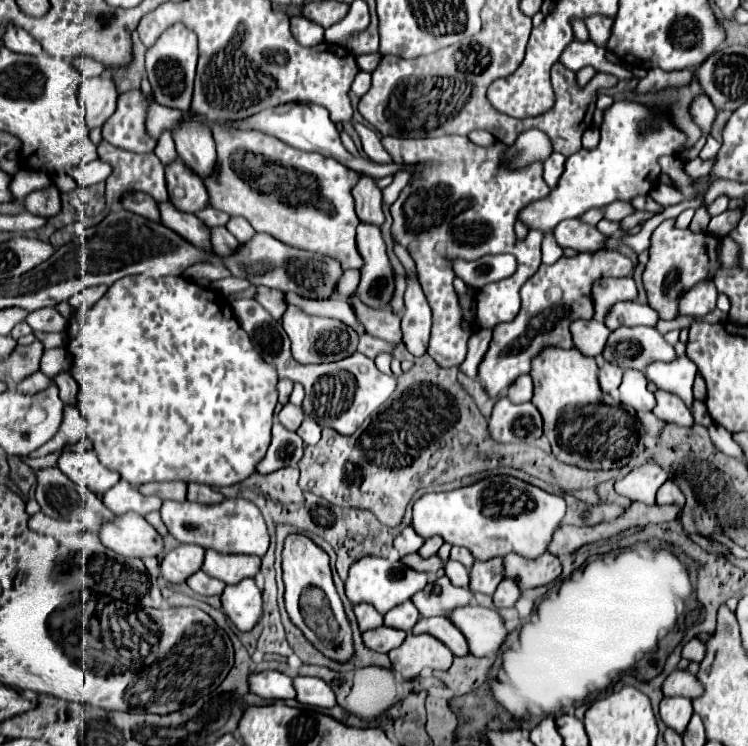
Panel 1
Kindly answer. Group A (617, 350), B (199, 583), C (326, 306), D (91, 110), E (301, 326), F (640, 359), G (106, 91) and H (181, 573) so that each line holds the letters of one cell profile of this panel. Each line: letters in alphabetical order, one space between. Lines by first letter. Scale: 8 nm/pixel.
A F
B
C
D G
E
H

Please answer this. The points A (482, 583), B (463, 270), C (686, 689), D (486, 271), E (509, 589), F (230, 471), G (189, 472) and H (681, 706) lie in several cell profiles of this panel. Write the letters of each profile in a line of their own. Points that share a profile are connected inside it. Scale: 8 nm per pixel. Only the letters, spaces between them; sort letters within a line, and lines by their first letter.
A
B D
C
E
F G
H

